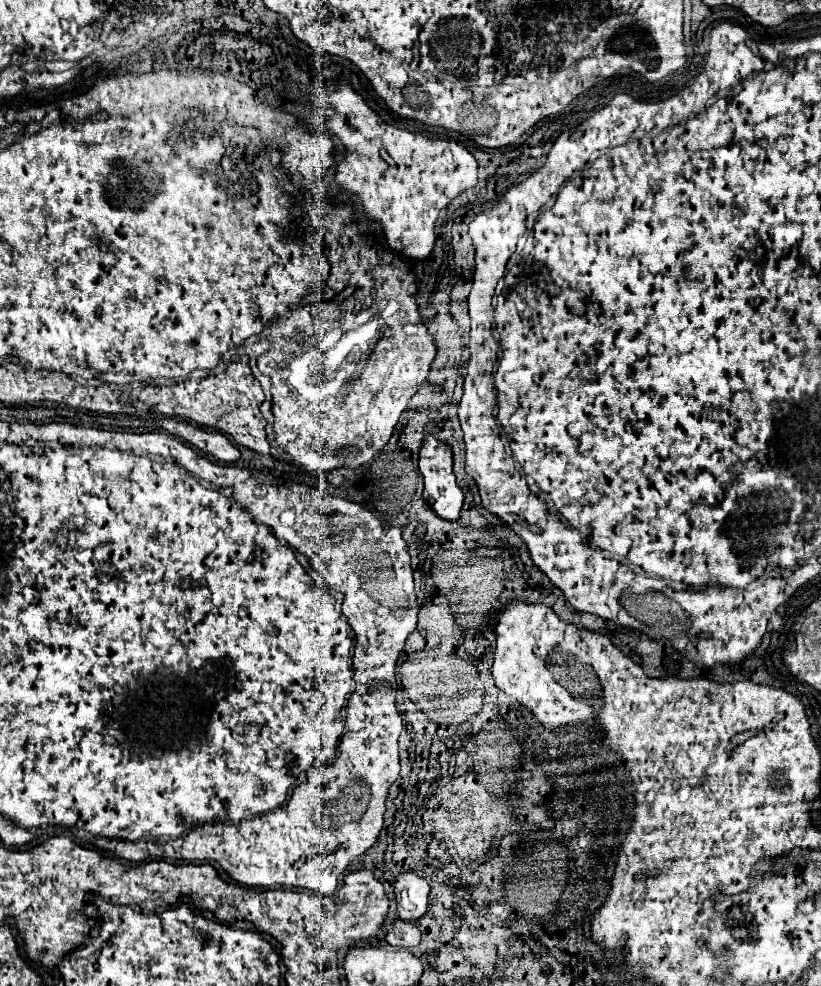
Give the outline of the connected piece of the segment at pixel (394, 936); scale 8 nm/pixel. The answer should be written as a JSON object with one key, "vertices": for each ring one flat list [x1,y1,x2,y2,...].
{"vertices":[[395,920,393,928,387,932,387,942,395,948,415,948,421,942,421,932,415,924,405,920]]}

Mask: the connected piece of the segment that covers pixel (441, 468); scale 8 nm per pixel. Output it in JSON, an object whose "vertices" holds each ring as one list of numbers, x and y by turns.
{"vertices":[[427,436,419,450,419,470,425,480,423,498,427,506,445,520,459,520,463,492,455,482,451,446]]}

